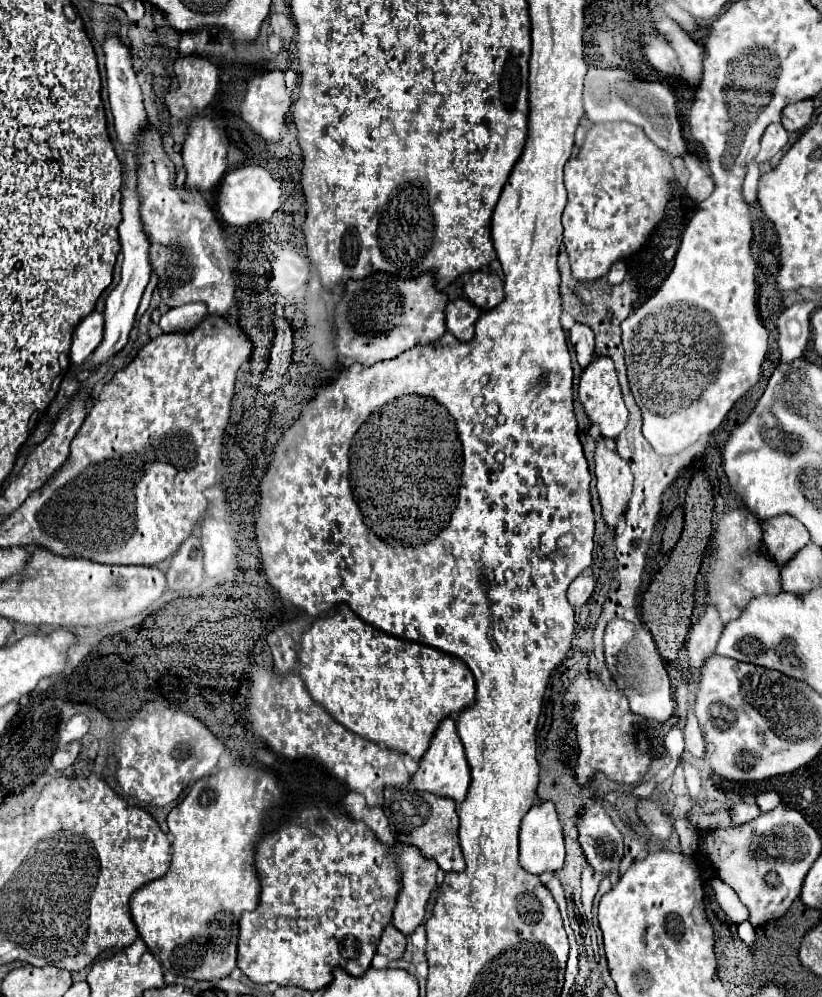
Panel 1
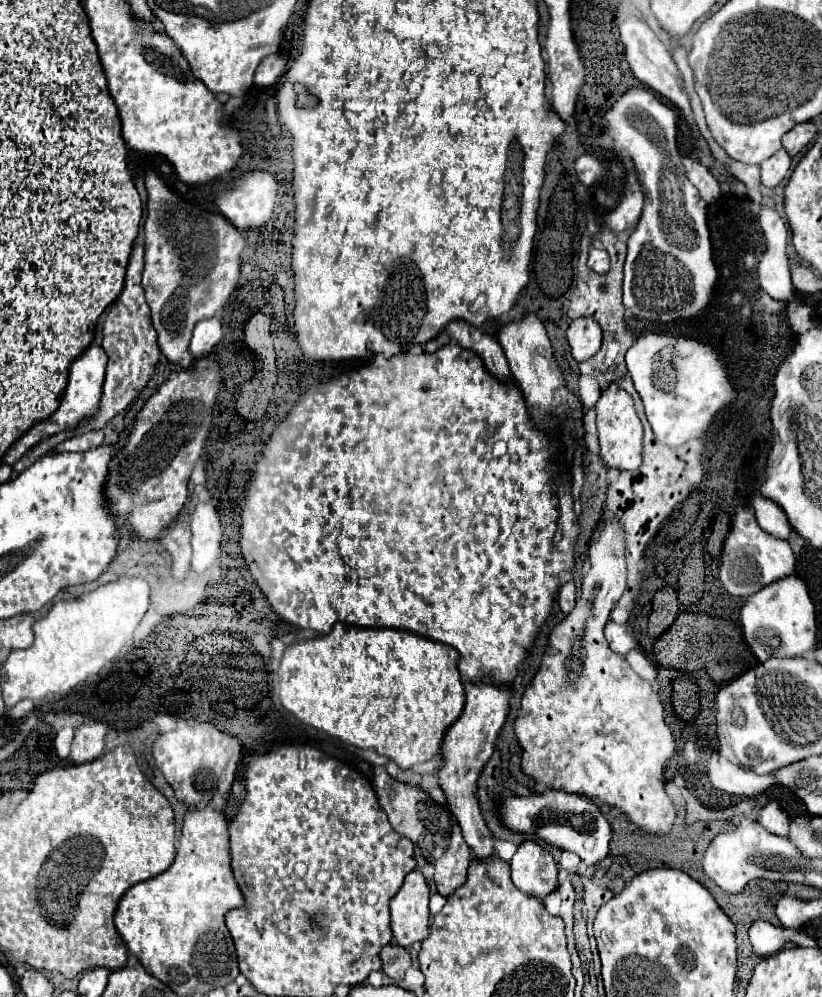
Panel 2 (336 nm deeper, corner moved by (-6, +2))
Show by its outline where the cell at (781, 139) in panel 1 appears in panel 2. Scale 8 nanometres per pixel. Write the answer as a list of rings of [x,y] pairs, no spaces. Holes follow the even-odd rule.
[[[778,149],[778,153],[774,153],[772,157],[768,157],[762,165],[760,165],[760,171],[762,171],[762,185],[766,187],[776,187],[788,173],[790,169],[790,155],[784,151],[784,149]]]

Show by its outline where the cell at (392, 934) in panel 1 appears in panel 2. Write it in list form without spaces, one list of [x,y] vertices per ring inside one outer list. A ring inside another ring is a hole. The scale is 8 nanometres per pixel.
[[[388,943],[382,949],[380,957],[382,957],[382,963],[384,963],[384,969],[382,971],[388,977],[392,977],[396,981],[404,979],[404,973],[410,967],[410,953],[408,953],[408,949],[404,949],[400,945],[394,945],[394,943]]]

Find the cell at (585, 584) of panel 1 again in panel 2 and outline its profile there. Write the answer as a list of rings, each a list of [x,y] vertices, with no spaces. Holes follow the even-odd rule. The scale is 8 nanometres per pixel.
[[[570,581],[570,583],[560,587],[558,603],[560,603],[562,613],[566,613],[566,615],[574,609],[574,605],[576,605],[576,585],[574,585],[574,581]]]

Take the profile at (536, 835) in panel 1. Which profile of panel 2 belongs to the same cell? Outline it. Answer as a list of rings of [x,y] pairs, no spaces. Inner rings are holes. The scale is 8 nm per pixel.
[[[524,841],[518,847],[510,859],[510,873],[520,891],[538,899],[554,891],[558,885],[558,865],[552,853],[536,841]]]

